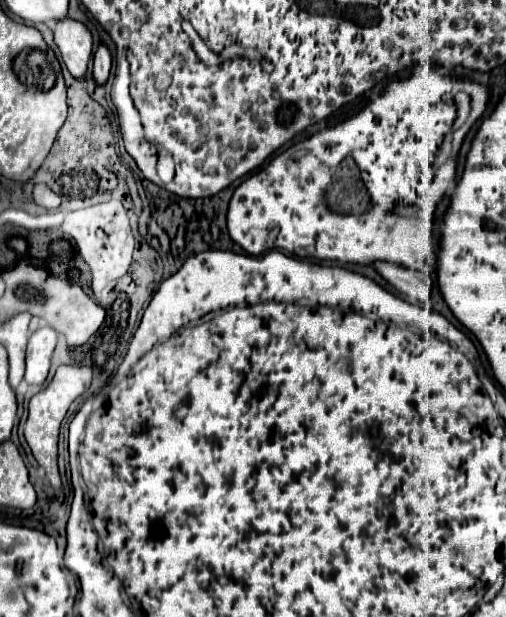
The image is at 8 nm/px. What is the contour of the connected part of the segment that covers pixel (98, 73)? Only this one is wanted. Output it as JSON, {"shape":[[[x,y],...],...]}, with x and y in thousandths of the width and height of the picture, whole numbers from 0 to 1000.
{"shape":[[[196,75],[196,81],[188,84],[188,100],[184,100],[184,126],[192,139],[211,136],[219,117],[219,88],[208,75]]]}

